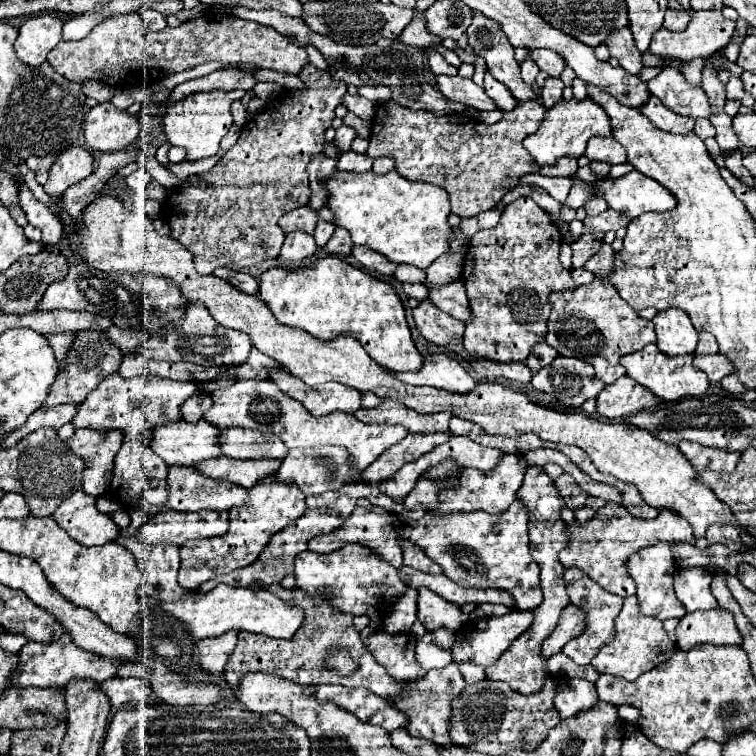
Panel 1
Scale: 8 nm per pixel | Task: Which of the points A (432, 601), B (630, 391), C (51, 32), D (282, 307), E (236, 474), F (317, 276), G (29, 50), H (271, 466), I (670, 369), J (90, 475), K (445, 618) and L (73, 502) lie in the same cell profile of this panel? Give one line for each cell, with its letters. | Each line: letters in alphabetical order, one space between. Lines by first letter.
A K
B
C G
D F
E H
I
J
L

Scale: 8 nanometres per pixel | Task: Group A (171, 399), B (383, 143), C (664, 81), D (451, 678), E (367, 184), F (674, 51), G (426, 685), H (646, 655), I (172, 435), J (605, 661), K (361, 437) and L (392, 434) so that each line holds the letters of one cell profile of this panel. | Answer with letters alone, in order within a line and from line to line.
A
B
C
D G
E
F
H J
I
K L

